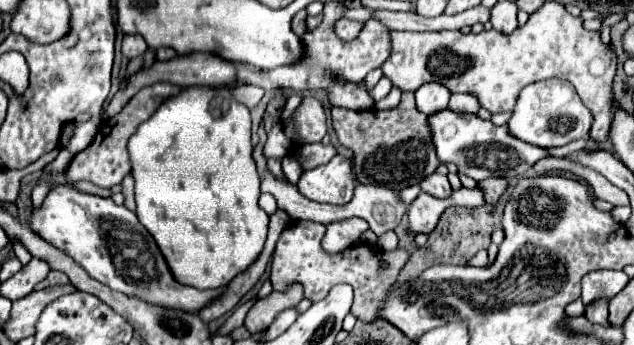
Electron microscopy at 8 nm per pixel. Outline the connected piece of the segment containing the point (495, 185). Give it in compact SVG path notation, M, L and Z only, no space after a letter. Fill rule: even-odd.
M490 178L490 180L482 180L478 186L486 188L486 202L488 204L498 204L500 196L505 193L508 187L508 180L506 178Z

